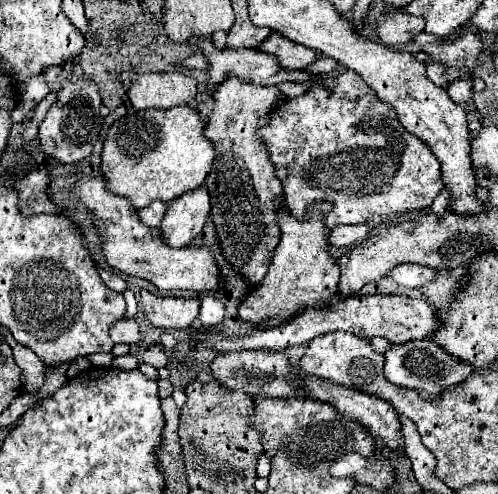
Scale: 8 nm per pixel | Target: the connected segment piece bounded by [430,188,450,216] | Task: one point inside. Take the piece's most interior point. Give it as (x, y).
(440, 202)

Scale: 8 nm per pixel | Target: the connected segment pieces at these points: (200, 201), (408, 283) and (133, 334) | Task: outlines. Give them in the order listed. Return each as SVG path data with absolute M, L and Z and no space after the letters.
M198 186L186 190L176 200L168 202L168 212L160 224L168 244L180 248L188 246L204 228L210 216L210 194L208 188Z
M398 264L390 276L406 288L420 288L426 282L430 282L434 278L434 270L428 266L418 266L418 264Z
M122 318L112 326L110 336L112 336L114 344L122 342L122 344L128 344L128 346L138 346L142 332L140 332L140 326L136 324L134 318Z

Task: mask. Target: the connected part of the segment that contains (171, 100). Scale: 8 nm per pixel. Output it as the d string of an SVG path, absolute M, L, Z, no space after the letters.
M150 72L130 86L128 98L136 110L172 108L194 102L196 86L198 82L184 72Z

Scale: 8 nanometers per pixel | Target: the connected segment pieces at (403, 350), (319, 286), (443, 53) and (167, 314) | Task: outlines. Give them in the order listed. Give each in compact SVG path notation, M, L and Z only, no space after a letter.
M414 340L414 342L406 342L406 344L392 344L384 352L384 376L386 376L386 380L396 384L396 386L418 390L418 392L422 392L422 396L426 400L436 398L438 392L462 382L470 374L472 374L472 368L468 364L462 364L454 356L446 354L432 340Z
M280 198L280 204L276 206L282 236L274 250L272 264L268 268L268 274L256 288L256 294L248 294L238 306L238 316L242 320L266 328L290 320L296 312L302 312L306 306L328 306L340 282L340 266L330 254L332 246L328 240L328 228L324 224L324 214L328 214L334 204L328 200L316 200L308 206L306 218L296 218L284 198Z
M466 30L452 44L426 44L424 52L434 58L426 64L426 74L434 80L434 84L446 88L448 82L470 76L470 70L480 62L482 44L478 32Z
M140 290L140 306L156 328L188 328L198 316L200 302L192 298L158 298L148 290Z

